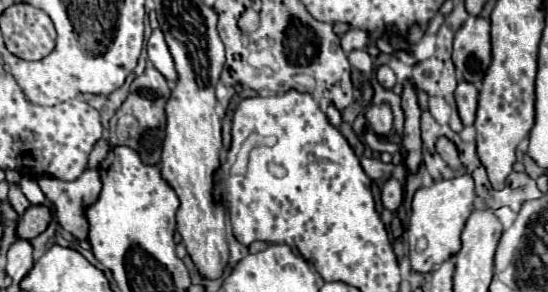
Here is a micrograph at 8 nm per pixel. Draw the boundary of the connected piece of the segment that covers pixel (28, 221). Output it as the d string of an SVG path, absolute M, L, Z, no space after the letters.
M45 205L29 207L17 223L17 237L31 241L33 237L37 237L39 233L43 233L47 229L49 221L51 221L51 213Z

